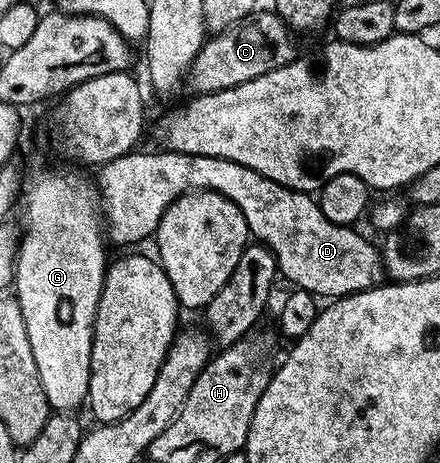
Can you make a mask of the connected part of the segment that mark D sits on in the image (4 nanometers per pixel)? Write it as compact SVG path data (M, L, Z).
M161 149L160 154L140 154L133 152L126 156L118 156L118 160L110 160L99 167L98 189L103 205L106 207L106 238L109 243L117 242L120 248L132 248L135 242L143 238L151 239L156 233L158 224L170 208L170 204L183 194L191 194L193 190L213 190L216 194L226 196L226 200L234 203L242 212L248 225L249 235L259 245L266 246L276 257L276 268L281 279L292 282L297 290L305 290L315 294L320 300L345 298L347 294L357 294L360 290L371 290L382 278L382 259L380 251L371 246L352 226L339 226L326 216L322 216L319 201L311 193L303 190L291 190L258 172L254 168L246 168L234 160L202 156L201 154L183 154L173 150Z

